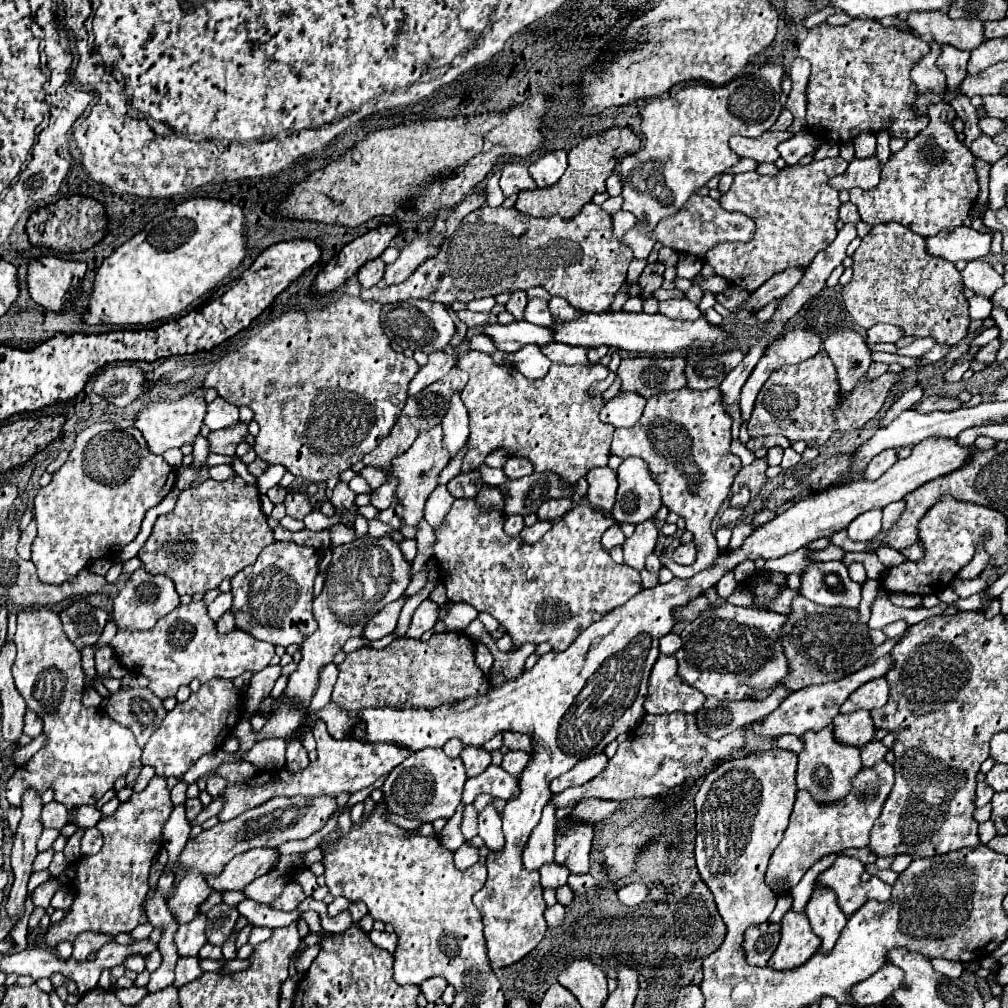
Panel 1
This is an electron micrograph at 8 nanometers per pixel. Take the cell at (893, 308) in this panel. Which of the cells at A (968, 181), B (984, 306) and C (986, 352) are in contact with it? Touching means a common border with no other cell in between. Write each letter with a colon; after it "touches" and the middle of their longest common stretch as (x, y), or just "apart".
A: touches (903, 226)
B: touches (968, 310)
C: apart

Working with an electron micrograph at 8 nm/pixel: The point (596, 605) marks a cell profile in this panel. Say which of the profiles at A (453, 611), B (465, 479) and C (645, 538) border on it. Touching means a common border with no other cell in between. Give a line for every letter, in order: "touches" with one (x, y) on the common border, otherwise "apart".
A: touches (465, 603)
B: touches (464, 498)
C: touches (631, 567)

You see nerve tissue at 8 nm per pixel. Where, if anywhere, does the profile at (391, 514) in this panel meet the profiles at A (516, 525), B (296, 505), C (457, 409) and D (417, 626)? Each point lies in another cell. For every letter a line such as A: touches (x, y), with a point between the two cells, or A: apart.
A: apart
B: apart
C: touches (442, 444)
D: apart

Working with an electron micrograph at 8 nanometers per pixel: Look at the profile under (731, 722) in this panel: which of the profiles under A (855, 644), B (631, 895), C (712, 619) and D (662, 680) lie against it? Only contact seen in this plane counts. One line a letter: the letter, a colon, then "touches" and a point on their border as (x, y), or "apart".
A: touches (786, 686)
B: apart
C: touches (729, 700)
D: touches (702, 706)

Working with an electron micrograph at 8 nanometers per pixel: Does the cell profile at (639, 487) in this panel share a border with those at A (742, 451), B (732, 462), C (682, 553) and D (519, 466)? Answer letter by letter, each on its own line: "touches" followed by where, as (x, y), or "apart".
A: apart
B: touches (650, 474)
C: apart
D: apart

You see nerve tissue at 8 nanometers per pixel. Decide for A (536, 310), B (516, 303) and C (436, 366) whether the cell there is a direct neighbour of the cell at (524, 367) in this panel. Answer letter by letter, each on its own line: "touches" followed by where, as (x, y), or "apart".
A: apart
B: apart
C: apart

